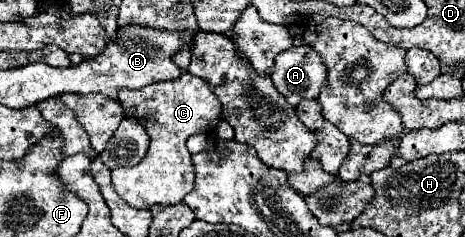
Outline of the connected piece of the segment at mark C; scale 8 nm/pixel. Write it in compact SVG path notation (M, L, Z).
M184 72L176 80L152 82L140 90L120 90L118 98L122 100L124 112L134 114L150 134L150 148L138 166L112 170L114 190L126 204L140 210L148 210L152 204L166 206L182 202L194 184L194 168L186 140L192 134L209 134L214 130L220 120L218 96L206 86L204 78Z

